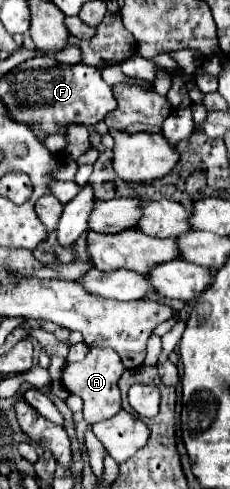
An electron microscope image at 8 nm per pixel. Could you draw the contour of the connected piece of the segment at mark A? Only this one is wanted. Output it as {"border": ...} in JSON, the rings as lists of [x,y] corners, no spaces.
{"border":[[[89,349],[87,357],[83,361],[67,363],[63,367],[61,383],[69,393],[79,395],[83,399],[83,417],[89,425],[109,419],[121,411],[121,393],[119,393],[117,381],[123,375],[123,371],[125,371],[125,367],[119,359],[119,355],[109,349]]]}

